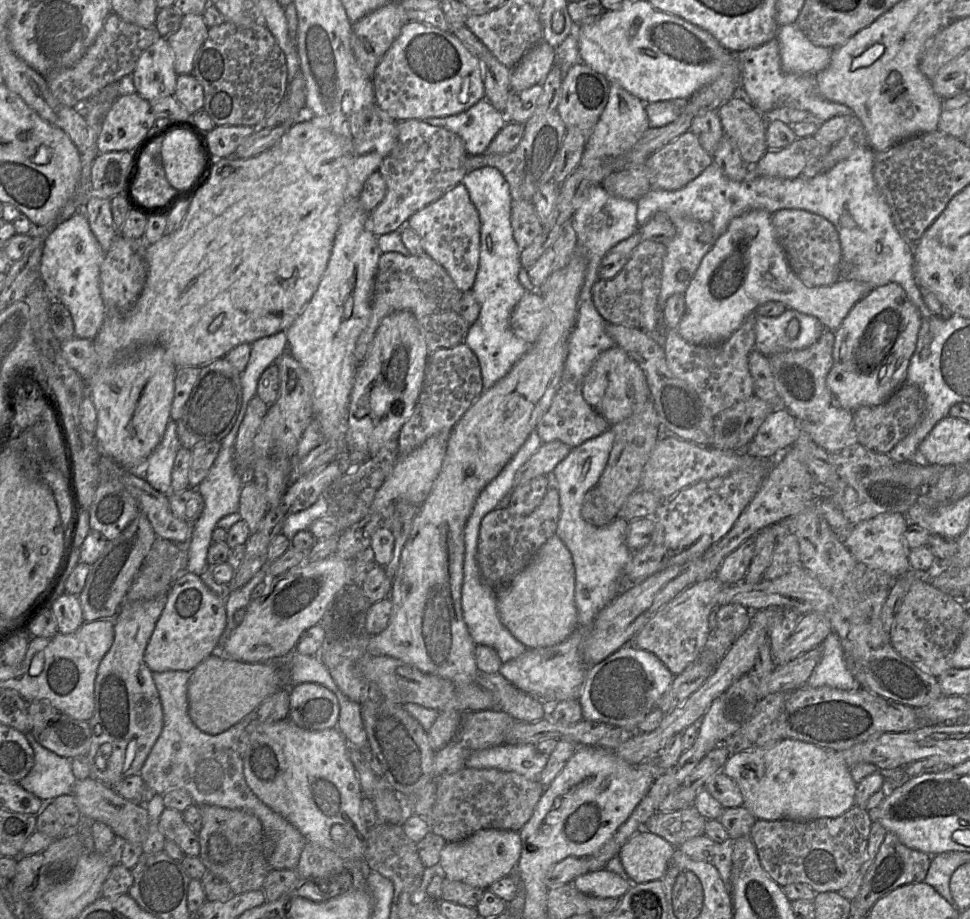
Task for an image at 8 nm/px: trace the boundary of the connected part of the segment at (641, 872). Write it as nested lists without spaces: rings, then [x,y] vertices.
[[[638,831],[619,850],[627,878],[632,883],[645,883],[661,880],[675,847],[660,836]]]

